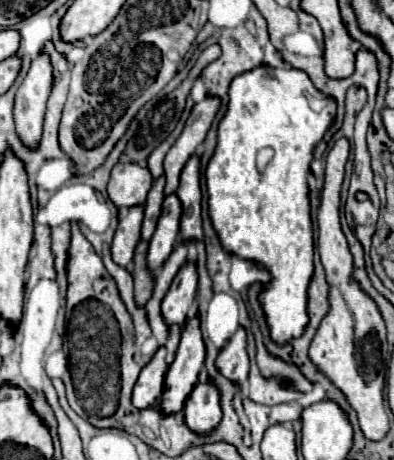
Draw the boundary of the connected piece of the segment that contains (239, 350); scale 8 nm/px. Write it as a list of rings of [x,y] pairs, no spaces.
[[[240,326],[236,330],[236,334],[230,338],[230,342],[220,350],[218,360],[216,360],[218,370],[226,378],[230,378],[238,384],[242,384],[248,378],[248,370],[250,370],[250,358],[248,358],[246,346],[248,346],[246,330]]]

